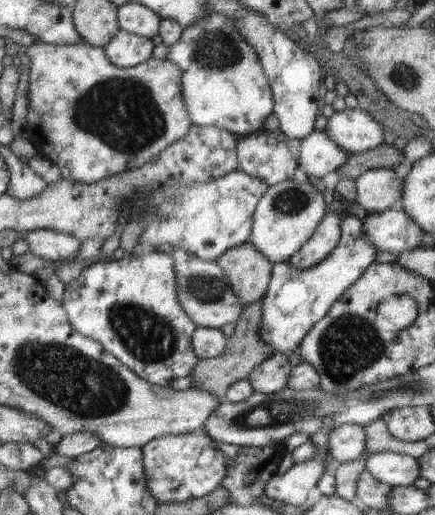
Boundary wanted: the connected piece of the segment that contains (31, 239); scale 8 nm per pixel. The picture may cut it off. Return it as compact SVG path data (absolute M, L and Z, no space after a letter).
M37 229L23 233L23 238L29 246L30 252L49 260L73 260L81 241L77 241L72 235L59 233L55 230Z

